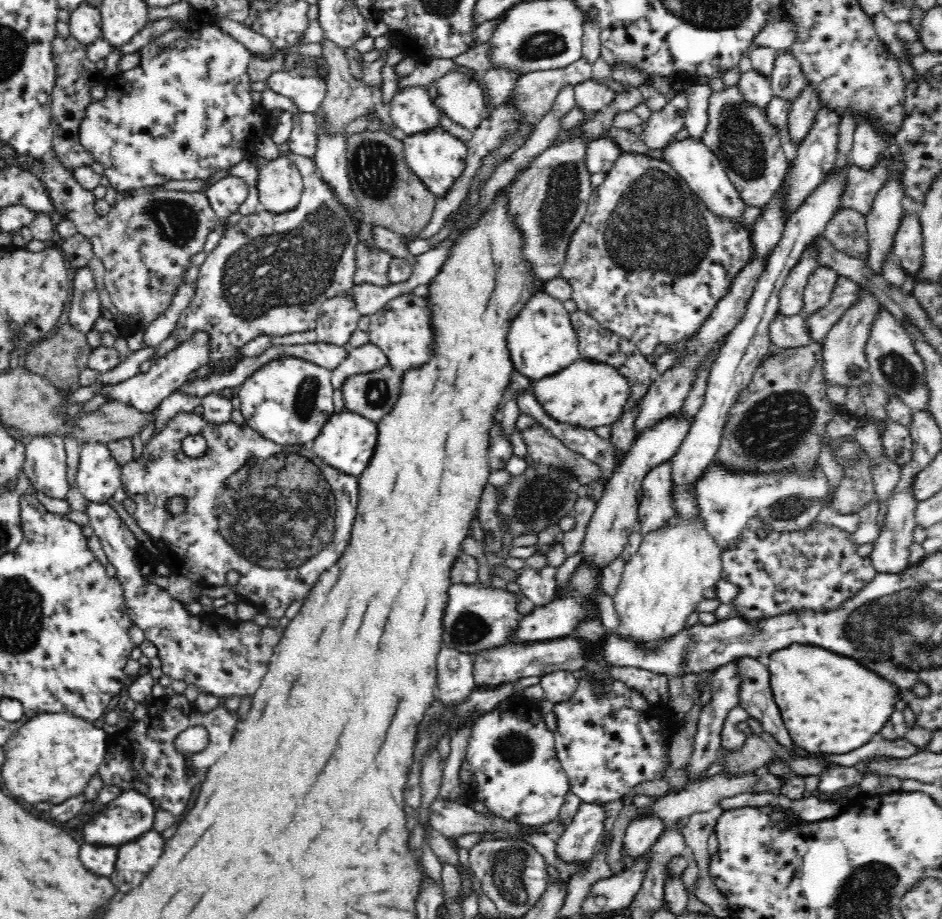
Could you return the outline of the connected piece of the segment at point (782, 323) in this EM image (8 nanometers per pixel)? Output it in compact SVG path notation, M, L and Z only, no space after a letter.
M777 311L770 321L769 335L775 349L796 348L812 341L808 338L803 314L786 315Z

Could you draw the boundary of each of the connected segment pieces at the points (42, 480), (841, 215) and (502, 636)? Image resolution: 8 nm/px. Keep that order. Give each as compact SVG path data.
M58 434L36 436L25 446L22 470L30 484L50 498L67 500L68 476L66 476L64 438Z
M840 208L822 234L836 250L864 260L868 252L865 216L850 208Z
M480 581L473 583L454 583L448 590L450 600L448 600L448 608L446 608L446 616L444 616L444 636L442 636L442 644L448 647L454 647L459 652L478 653L482 650L503 647L505 644L515 642L514 634L520 629L520 620L524 618L522 612L518 610L520 606L520 598L522 593L512 592L506 588L495 588L486 586Z

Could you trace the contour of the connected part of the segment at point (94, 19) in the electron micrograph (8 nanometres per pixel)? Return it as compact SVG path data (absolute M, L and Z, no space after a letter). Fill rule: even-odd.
M90 1L81 2L78 8L70 12L70 31L82 45L92 44L103 34L102 15L100 7Z

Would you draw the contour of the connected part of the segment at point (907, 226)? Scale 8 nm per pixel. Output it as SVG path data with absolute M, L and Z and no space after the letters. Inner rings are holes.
M904 214L894 238L893 255L907 273L915 273L921 263L922 230L921 219L916 214Z

